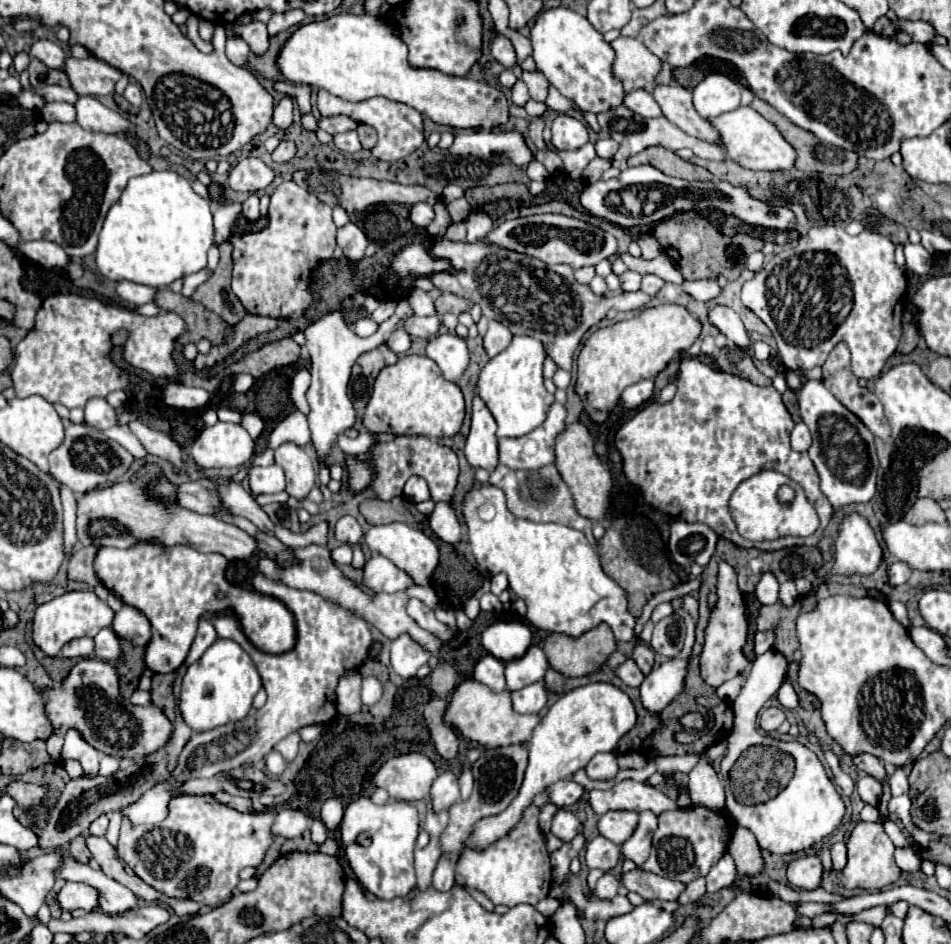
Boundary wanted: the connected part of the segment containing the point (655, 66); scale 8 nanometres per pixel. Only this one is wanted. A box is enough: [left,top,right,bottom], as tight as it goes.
[611,37,661,91]

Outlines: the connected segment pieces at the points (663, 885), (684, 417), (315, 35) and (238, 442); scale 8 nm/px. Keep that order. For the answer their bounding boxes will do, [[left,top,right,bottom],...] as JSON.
[[621,869,685,901],[615,357,833,551],[277,13,509,129],[191,423,255,469]]

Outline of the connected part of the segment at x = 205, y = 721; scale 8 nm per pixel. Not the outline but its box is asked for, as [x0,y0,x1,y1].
[179,639,261,731]

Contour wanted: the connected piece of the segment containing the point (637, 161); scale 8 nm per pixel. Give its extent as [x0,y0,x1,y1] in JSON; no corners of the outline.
[629,147,713,181]

